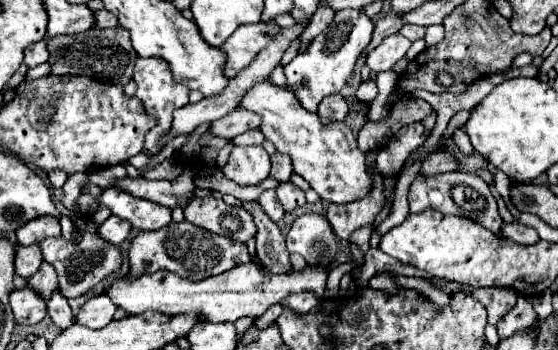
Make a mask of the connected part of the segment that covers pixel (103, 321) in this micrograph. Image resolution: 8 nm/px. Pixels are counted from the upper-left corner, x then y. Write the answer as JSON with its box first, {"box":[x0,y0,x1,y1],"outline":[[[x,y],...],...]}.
{"box":[76,292,116,328],"outline":[[[104,292],[102,294],[94,294],[80,308],[80,312],[76,316],[76,322],[86,326],[86,328],[102,328],[102,326],[112,322],[114,312],[116,312],[116,306],[112,304],[112,300]]]}

